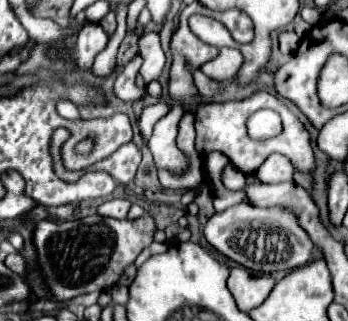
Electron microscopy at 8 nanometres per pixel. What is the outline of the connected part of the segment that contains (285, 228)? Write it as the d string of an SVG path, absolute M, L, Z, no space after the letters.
M235 204L219 214L213 214L203 234L207 242L225 254L227 258L235 260L237 264L253 270L253 272L275 272L275 270L291 270L305 266L311 260L313 242L301 226L297 226L297 218L289 214L289 210L273 210L273 208L257 208L251 204Z

